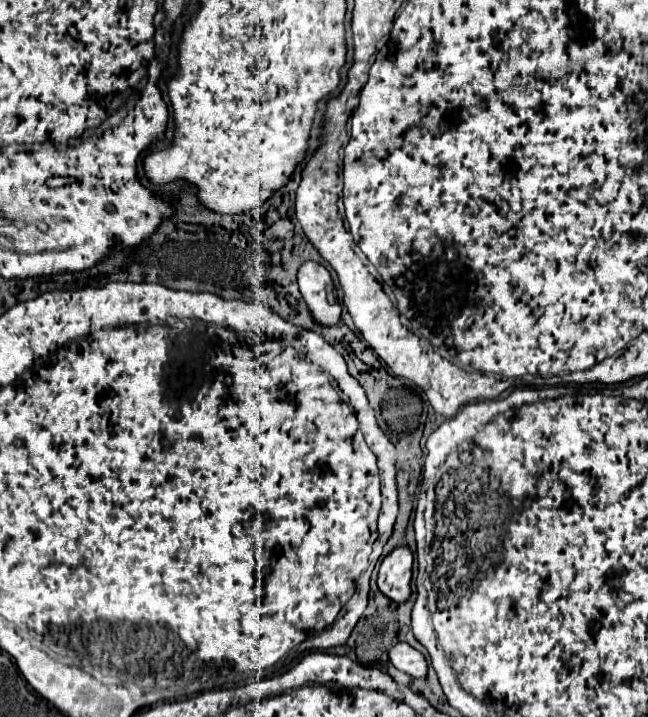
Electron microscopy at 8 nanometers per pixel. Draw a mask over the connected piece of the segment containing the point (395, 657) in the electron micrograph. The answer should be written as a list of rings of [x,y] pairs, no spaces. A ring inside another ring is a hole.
[[[396,643],[390,651],[390,661],[396,669],[412,675],[412,677],[424,677],[426,671],[428,671],[428,665],[426,665],[426,659],[420,651],[416,651],[414,647],[410,647],[408,643]]]

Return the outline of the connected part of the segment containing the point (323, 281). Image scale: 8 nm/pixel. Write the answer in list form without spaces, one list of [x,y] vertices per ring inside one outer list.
[[[304,261],[298,269],[298,285],[312,317],[324,325],[336,325],[340,321],[340,303],[334,293],[330,273],[324,265]]]

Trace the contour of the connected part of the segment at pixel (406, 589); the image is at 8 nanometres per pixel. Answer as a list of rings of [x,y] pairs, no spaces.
[[[406,543],[394,547],[380,565],[378,587],[392,601],[400,603],[410,597],[410,577],[412,577],[412,553]]]

